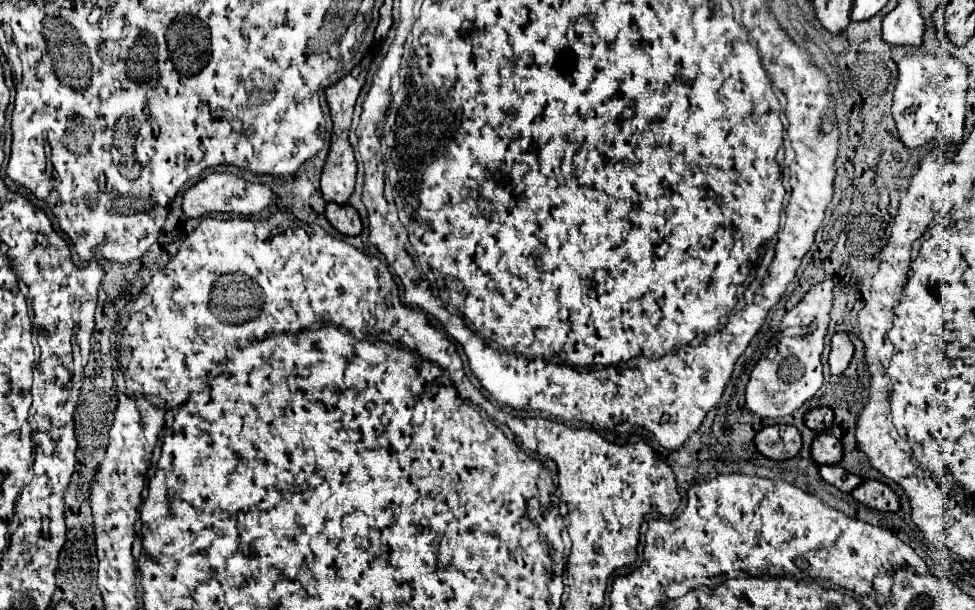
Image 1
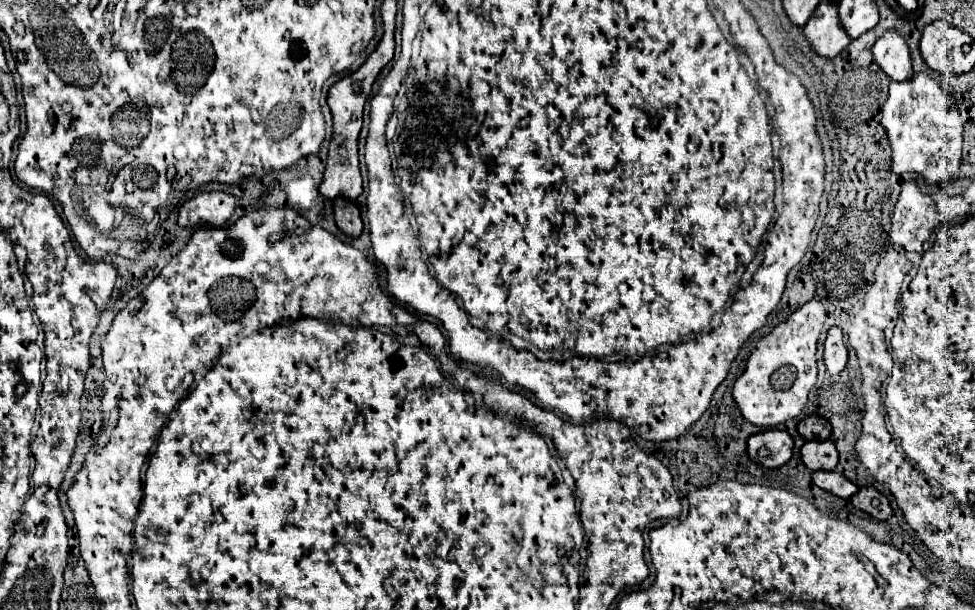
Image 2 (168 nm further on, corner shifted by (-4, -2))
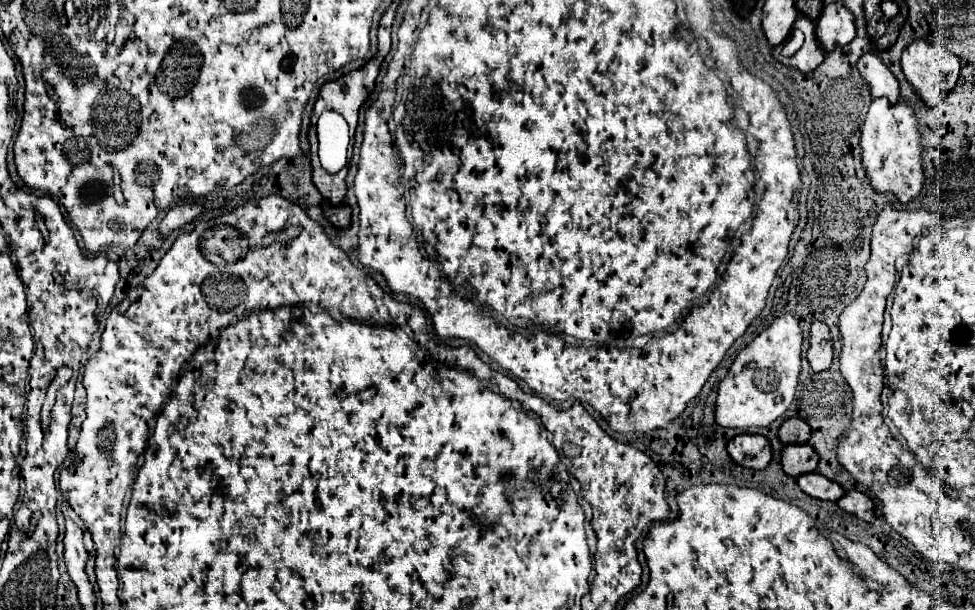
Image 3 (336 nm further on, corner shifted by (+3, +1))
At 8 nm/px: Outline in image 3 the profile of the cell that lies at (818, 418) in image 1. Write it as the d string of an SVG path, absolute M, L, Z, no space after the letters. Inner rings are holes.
M790 418L790 420L786 420L786 422L780 426L778 436L780 436L780 440L782 440L784 444L804 444L804 442L808 442L810 436L812 436L810 430L812 430L812 428L810 428L804 420L800 420L800 418Z

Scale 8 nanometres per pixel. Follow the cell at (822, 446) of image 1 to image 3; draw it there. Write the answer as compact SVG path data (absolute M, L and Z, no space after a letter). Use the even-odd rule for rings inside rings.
M792 444L782 450L782 468L788 476L800 476L806 472L816 472L818 464L816 450L810 444Z

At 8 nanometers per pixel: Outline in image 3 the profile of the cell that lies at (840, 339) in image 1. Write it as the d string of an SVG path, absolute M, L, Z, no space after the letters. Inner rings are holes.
M814 322L810 328L810 348L808 348L808 362L814 372L828 370L832 364L834 348L830 328L824 322Z

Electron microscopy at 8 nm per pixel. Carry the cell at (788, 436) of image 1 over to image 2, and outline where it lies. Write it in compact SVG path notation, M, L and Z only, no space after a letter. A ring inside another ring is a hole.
M779 429L761 431L761 433L751 435L747 439L747 455L755 463L761 463L763 467L769 467L769 469L775 469L775 467L785 465L791 459L791 449L793 449L793 439L785 431L779 431ZM759 447L769 447L771 457L765 459L765 461L761 461L757 457L757 449Z

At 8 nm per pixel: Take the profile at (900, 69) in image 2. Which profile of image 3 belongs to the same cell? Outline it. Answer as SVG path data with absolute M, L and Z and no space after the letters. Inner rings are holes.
M864 54L856 66L862 78L870 84L870 92L874 98L886 96L892 104L900 100L900 82L896 80L896 76L892 76L892 70L886 68L878 54Z

